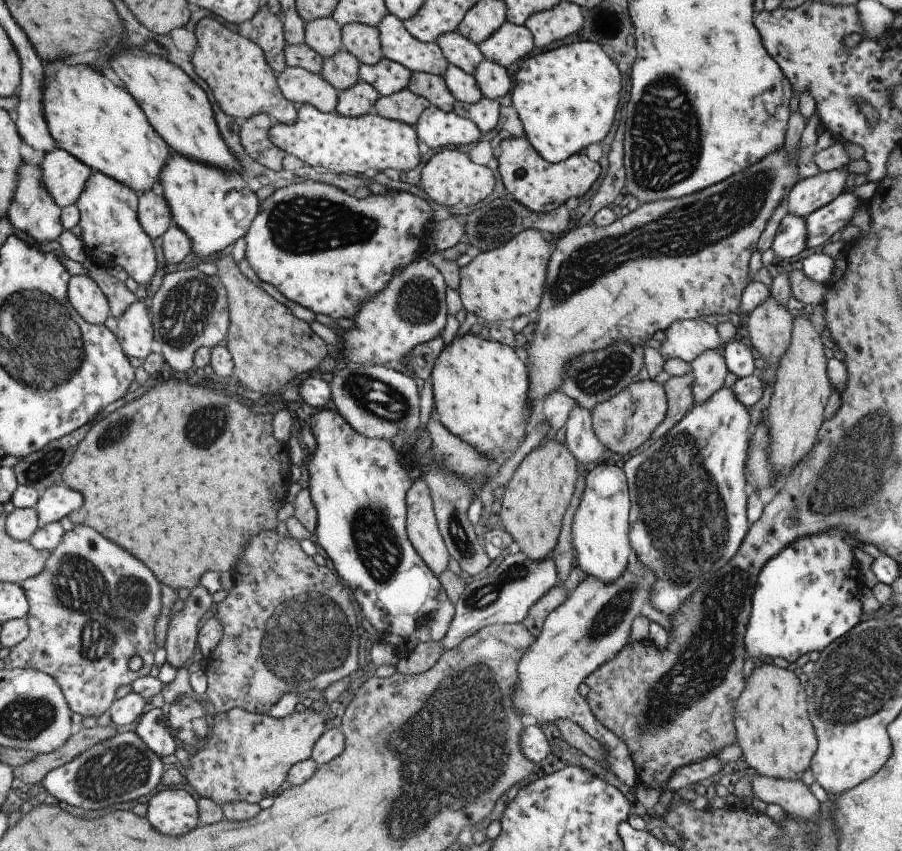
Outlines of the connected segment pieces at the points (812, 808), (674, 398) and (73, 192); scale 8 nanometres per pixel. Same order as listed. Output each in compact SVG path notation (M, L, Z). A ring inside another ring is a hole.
M755 774L750 781L754 796L767 804L778 804L785 814L814 822L821 804L801 780L784 780Z
M688 372L684 376L672 377L664 384L664 390L666 390L668 396L667 414L664 422L650 434L648 440L660 440L662 436L672 431L672 428L677 426L682 418L685 418L686 414L692 409L692 402L694 402L694 396L692 396L693 385L692 372Z
M55 149L45 155L38 165L44 190L60 208L75 205L84 192L92 169L63 149Z

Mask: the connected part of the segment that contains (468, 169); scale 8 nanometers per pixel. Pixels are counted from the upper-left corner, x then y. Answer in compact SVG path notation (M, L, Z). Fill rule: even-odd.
M442 150L438 154L434 154L420 174L420 188L435 203L453 207L456 204L464 204L466 206L475 206L479 202L490 198L494 191L496 180L494 174L487 166L475 164L461 150Z

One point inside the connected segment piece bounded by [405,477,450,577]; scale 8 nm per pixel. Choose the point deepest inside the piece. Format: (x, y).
(423, 533)

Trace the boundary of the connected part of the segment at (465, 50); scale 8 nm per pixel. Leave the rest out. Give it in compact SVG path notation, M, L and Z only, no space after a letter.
M457 30L440 34L436 43L442 50L446 61L464 70L466 74L474 76L476 68L485 60L480 48L468 38L464 38Z

